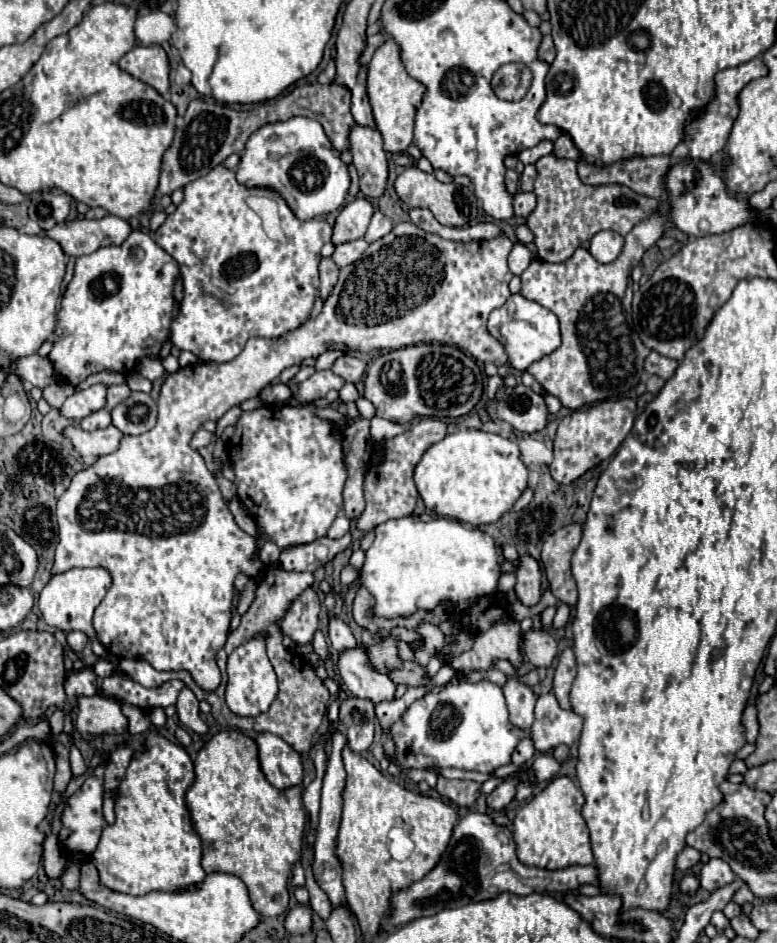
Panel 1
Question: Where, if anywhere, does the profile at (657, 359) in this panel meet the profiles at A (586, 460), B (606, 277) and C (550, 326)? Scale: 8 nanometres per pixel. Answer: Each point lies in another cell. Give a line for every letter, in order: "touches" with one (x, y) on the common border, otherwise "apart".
A: apart
B: touches (644, 361)
C: apart

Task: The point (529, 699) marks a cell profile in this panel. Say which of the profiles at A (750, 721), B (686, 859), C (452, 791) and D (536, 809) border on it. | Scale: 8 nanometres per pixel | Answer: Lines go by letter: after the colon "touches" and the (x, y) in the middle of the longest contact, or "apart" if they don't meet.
A: apart
B: apart
C: apart
D: apart

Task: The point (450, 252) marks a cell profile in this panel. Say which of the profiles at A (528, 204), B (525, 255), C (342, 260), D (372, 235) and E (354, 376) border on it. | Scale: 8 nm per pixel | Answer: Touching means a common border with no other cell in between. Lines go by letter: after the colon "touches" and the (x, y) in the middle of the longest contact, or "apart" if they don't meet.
A: apart
B: touches (507, 258)
C: touches (357, 259)
D: touches (383, 236)
E: touches (351, 353)

